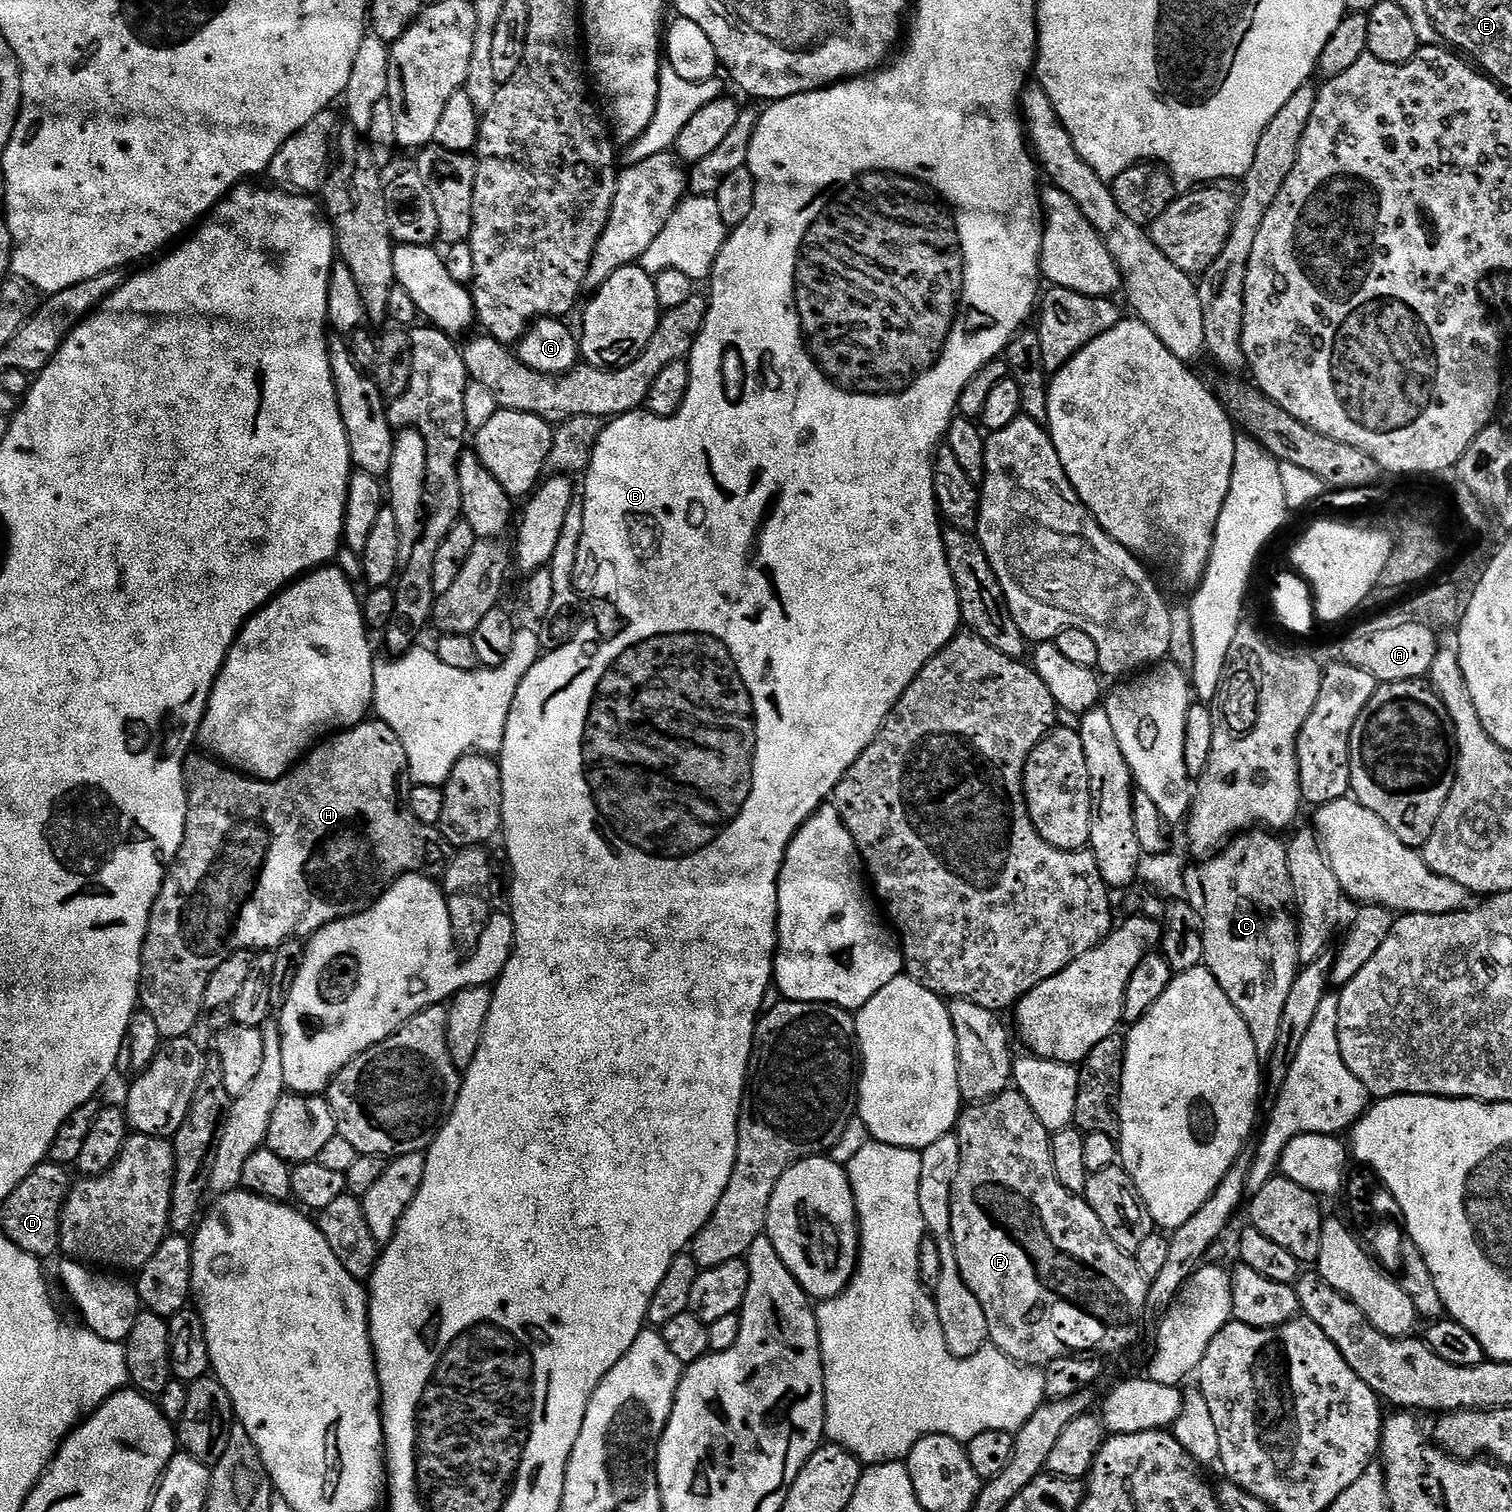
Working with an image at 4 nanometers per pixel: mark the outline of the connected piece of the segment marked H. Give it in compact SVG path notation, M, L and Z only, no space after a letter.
M379 718L365 719L363 724L346 728L317 743L281 780L253 780L252 777L225 766L207 754L196 755L189 755L184 762L184 789L188 792L188 809L182 846L172 867L168 869L162 890L152 907L142 950L139 1003L143 1011L148 1012L150 1018L154 1018L165 1041L187 1036L199 1020L201 1023L202 1013L205 1011L204 995L207 983L222 962L228 960L231 953L240 949L275 950L293 937L311 938L314 933L321 932L326 925L334 923L335 920L345 920L348 916L357 916L358 913L365 912L400 876L406 876L409 872L423 873L425 869L432 874L443 874L450 861L450 848L439 827L429 827L418 822L418 818L414 818L414 814L408 809L406 797L410 777L406 750L398 734L394 734L394 730L390 730L390 726L386 726Z

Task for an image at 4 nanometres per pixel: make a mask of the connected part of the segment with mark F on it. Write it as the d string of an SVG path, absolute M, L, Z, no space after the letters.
M1009 1090L989 1100L973 1103L961 1111L960 1118L956 1122L954 1135L958 1138L958 1146L960 1147L960 1169L954 1178L952 1201L950 1202L950 1226L952 1227L954 1254L958 1258L958 1270L962 1276L962 1282L970 1288L970 1294L974 1294L974 1298L978 1298L978 1302L982 1304L982 1310L986 1314L986 1326L988 1327L988 1339L991 1347L996 1348L999 1352L1006 1353L1011 1360L1017 1360L1017 1362L1025 1366L1047 1366L1050 1362L1058 1359L1059 1356L1065 1355L1066 1350L1072 1354L1104 1354L1100 1352L1126 1351L1136 1340L1136 1319L1142 1314L1145 1315L1148 1306L1148 1286L1150 1282L1144 1277L1142 1270L1138 1270L1135 1259L1129 1253L1123 1252L1118 1246L1114 1246L1114 1242L1110 1242L1110 1234L1106 1234L1102 1222L1098 1222L1098 1214L1094 1214L1094 1210L1090 1210L1090 1206L1084 1201L1083 1195L1066 1191L1062 1186L1062 1182L1058 1182L1058 1174L1054 1174L1054 1162L1052 1161L1052 1137L1046 1130L1046 1126L1042 1126L1042 1122L1038 1122L1038 1118L1034 1118L1034 1110L1030 1110L1030 1102L1026 1102L1026 1098L1022 1098L1020 1092Z

